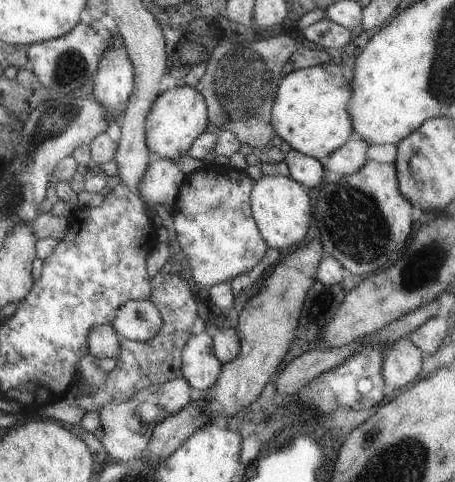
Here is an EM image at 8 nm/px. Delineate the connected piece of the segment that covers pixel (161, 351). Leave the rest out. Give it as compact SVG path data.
M175 269L173 272L167 274L163 274L163 272L157 273L151 279L151 290L150 301L160 310L160 315L162 316L163 326L161 326L161 330L159 330L151 340L146 340L145 342L121 339L121 350L119 351L119 356L116 358L116 366L111 372L106 373L102 385L98 389L94 387L83 387L83 383L92 382L91 376L78 373L75 384L71 386L71 391L77 394L75 405L81 408L81 410L85 410L86 413L99 413L101 408L103 408L105 404L109 404L109 402L117 402L117 404L119 404L119 402L127 402L127 400L133 398L135 392L139 392L139 390L147 388L147 386L158 385L182 376L181 351L187 339L192 335L191 328L193 328L193 324L195 324L195 320L197 320L197 313L199 312L197 301L195 300L195 296L189 284L184 278L183 271L179 269Z

